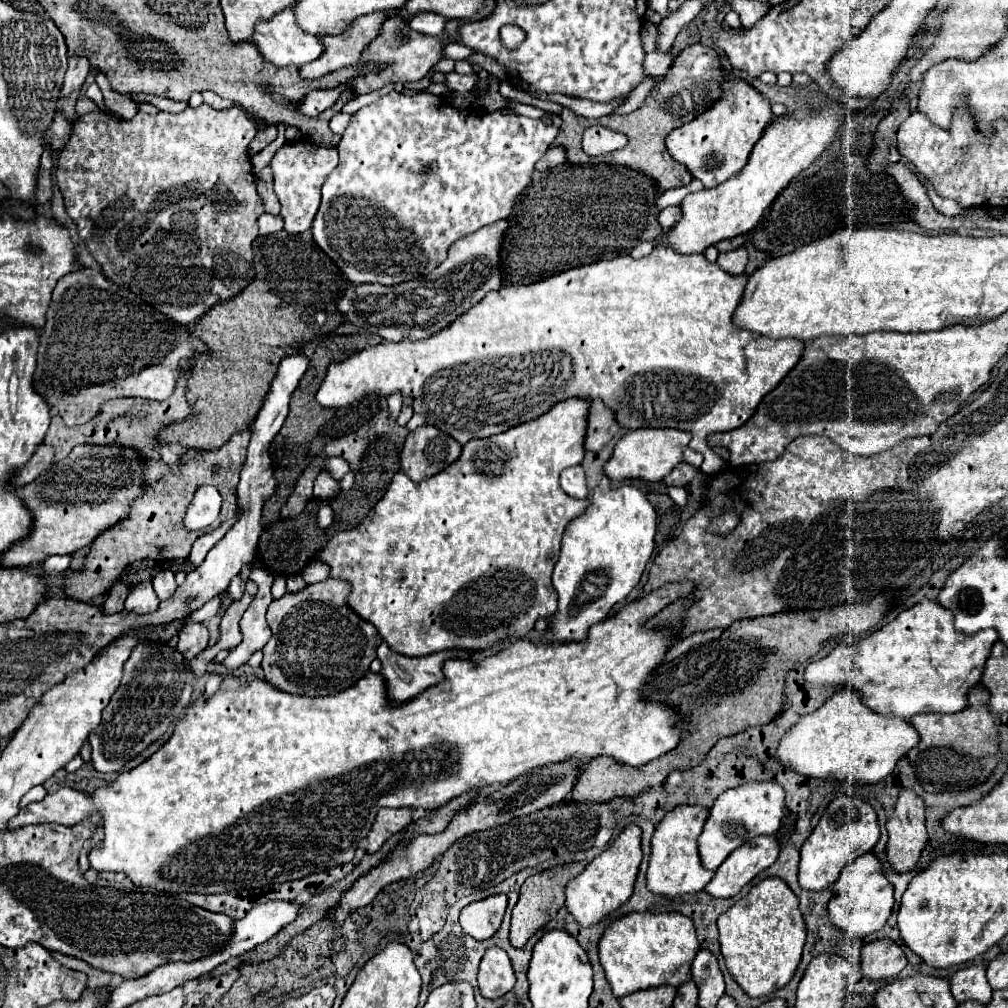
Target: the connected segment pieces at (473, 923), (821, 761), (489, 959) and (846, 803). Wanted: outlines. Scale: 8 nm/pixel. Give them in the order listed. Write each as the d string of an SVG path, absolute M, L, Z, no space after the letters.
M492 895L482 901L474 901L466 905L460 913L460 925L464 933L474 937L476 941L490 939L502 923L506 901L508 901L506 895Z
M844 687L834 693L818 711L802 717L778 747L778 759L806 777L824 777L849 784L874 784L892 773L898 759L920 741L908 719L880 715L860 701L854 689Z
M490 947L480 961L480 971L478 971L480 995L486 999L498 999L506 995L514 987L514 983L516 977L510 957L500 947Z
M844 795L834 799L824 811L816 829L806 839L806 845L802 845L800 873L798 873L800 887L808 891L822 891L830 887L852 859L872 851L878 837L880 837L878 815L872 809L872 805L854 795Z

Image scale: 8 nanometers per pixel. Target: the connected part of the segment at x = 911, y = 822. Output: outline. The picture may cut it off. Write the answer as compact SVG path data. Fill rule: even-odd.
M904 789L900 793L898 801L896 801L894 813L888 819L886 829L888 829L890 839L888 839L888 845L886 845L886 857L892 863L892 867L894 867L896 873L910 871L918 863L918 857L920 857L920 853L922 853L922 849L924 849L924 845L928 841L926 827L924 827L924 809L926 809L926 805L924 805L922 797L918 797L910 789Z

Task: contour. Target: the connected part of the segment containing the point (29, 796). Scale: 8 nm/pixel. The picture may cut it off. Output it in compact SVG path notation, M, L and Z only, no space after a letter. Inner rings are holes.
M42 785L32 787L32 789L20 799L20 807L26 807L26 805L32 803L32 801L40 801L40 799L44 799L44 795L46 795L46 789L44 789Z

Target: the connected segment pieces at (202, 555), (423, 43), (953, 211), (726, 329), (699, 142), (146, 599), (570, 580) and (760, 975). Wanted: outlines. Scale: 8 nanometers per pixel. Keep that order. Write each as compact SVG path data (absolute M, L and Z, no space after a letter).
M238 509L238 515L234 515L230 521L224 521L224 523L218 525L214 531L210 531L210 533L206 533L206 535L202 535L202 537L196 539L196 543L194 543L192 551L190 551L190 557L188 557L196 567L206 559L208 551L210 551L210 549L212 549L212 547L214 547L226 533L228 533L230 525L234 525L234 521L238 521L240 511L242 511L242 509Z
M400 17L388 19L384 23L382 35L376 37L370 43L366 53L362 53L362 61L360 61L362 65L378 63L378 65L384 65L384 69L380 69L380 73L370 73L370 75L354 79L354 93L358 93L358 95L360 93L370 93L370 91L382 89L384 85L390 85L390 83L414 83L414 81L420 81L444 57L444 47L448 43L458 43L458 25L460 25L460 21L450 21L448 31L444 31L438 37L428 37L428 35L414 33L408 27L408 21L402 21Z
M908 163L908 169L912 171L912 173L916 173L916 177L918 177L918 181L926 187L926 193L928 193L928 197L930 197L930 201L932 201L932 205L934 205L934 209L936 211L940 211L942 215L948 215L948 217L956 217L956 215L962 215L964 211L966 211L966 207L962 207L958 201L954 201L954 199L946 199L946 197L940 197L938 193L936 193L936 189L932 187L932 183L912 165L912 163Z
M654 247L654 251L640 261L632 259L630 255L620 255L620 257L614 257L610 261L602 259L602 261L592 263L592 265L584 265L584 267L576 267L576 269L558 273L554 277L548 277L548 279L532 283L532 285L508 285L508 287L502 287L500 291L488 293L478 305L474 305L470 311L466 311L462 317L458 317L452 325L448 325L446 329L442 329L434 337L428 337L422 341L408 341L406 339L400 343L382 341L374 347L368 347L360 353L354 353L352 357L348 357L342 363L330 365L324 383L320 385L320 389L316 393L316 401L324 407L338 409L338 407L346 407L346 405L350 405L350 403L354 403L354 401L358 401L370 393L376 393L380 397L388 397L394 391L402 391L404 405L412 405L416 413L426 415L430 425L446 431L460 445L464 445L470 439L492 437L492 435L498 435L502 431L508 431L510 427L532 421L532 419L540 417L542 413L546 413L554 403L558 403L562 399L568 399L568 397L602 399L608 407L612 407L616 411L616 419L624 429L672 427L672 429L692 433L688 447L692 447L694 451L700 451L704 455L702 471L708 475L714 475L722 469L724 461L706 445L706 437L710 433L732 431L732 429L744 425L754 415L756 407L766 397L766 393L772 391L784 379L786 373L790 373L790 369L800 361L800 357L804 353L804 343L798 339L768 339L764 335L750 333L750 331L738 329L734 325L732 315L734 315L736 307L740 305L746 281L748 281L748 275L734 277L734 275L722 271L716 263L708 263L704 255L682 255L670 247Z
M726 73L720 83L718 101L694 117L694 121L674 129L666 137L666 149L678 163L686 165L690 175L700 179L704 187L716 187L736 175L748 163L752 147L772 121L774 115L770 109L770 99L756 91L748 81Z
M142 581L130 589L124 605L126 605L126 611L150 613L150 611L158 609L158 603L160 603L160 599L156 597L156 593L152 589L152 581Z
M620 485L610 491L602 491L600 487L594 489L592 505L586 509L586 513L578 519L574 519L562 539L562 553L556 563L552 585L558 593L558 609L552 615L552 621L548 625L548 631L544 633L544 643L570 643L570 641L584 641L588 637L588 629L606 619L610 609L620 603L640 581L646 563L652 557L654 551L654 535L656 535L656 511L648 503L646 495L632 487L632 485Z
M768 877L754 885L746 897L742 897L738 903L734 903L720 919L718 919L718 931L720 931L720 949L726 961L726 967L730 975L736 979L736 983L750 995L750 997L766 997L778 989L782 989L792 977L802 957L802 947L806 943L806 925L802 919L802 913L798 909L798 897L792 889L780 879L780 877Z

